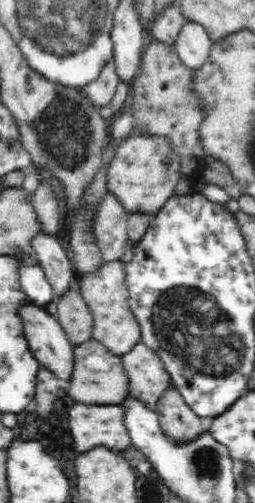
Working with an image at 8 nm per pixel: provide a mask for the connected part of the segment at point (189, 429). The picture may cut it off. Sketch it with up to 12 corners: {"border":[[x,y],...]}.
{"border":[[173,383],[154,410],[173,441],[195,439],[211,419],[197,416]]}

